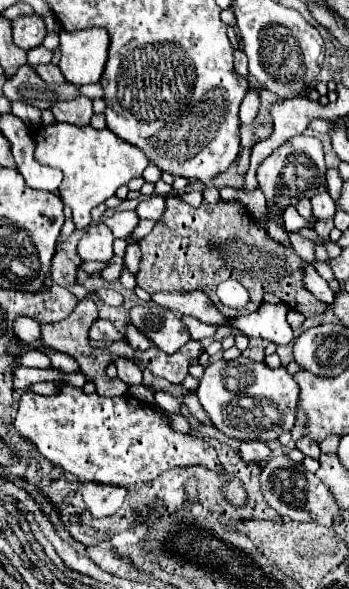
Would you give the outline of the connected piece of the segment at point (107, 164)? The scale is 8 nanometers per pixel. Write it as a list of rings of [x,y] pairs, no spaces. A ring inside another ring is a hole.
[[[54,122],[48,126],[36,128],[32,136],[36,142],[34,158],[40,164],[62,170],[64,174],[64,180],[58,192],[60,192],[62,202],[72,208],[72,216],[74,216],[72,220],[78,230],[84,230],[90,226],[90,210],[94,206],[114,196],[114,192],[122,184],[128,184],[132,178],[140,178],[146,166],[150,164],[142,150],[120,140],[108,128],[96,130],[90,124],[76,126],[76,124],[66,124],[66,122]]]

